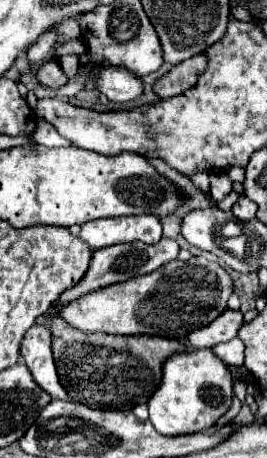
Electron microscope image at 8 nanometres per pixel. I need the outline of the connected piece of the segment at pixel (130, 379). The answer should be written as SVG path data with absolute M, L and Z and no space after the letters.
M47 316L39 318L37 324L45 324L53 332L53 358L59 372L59 380L69 394L69 400L97 408L97 410L131 410L137 404L147 404L151 394L159 388L161 382L161 366L163 362L175 354L185 352L185 348L173 340L163 336L105 336L99 338L91 332L81 332L69 326L63 318L45 320Z

